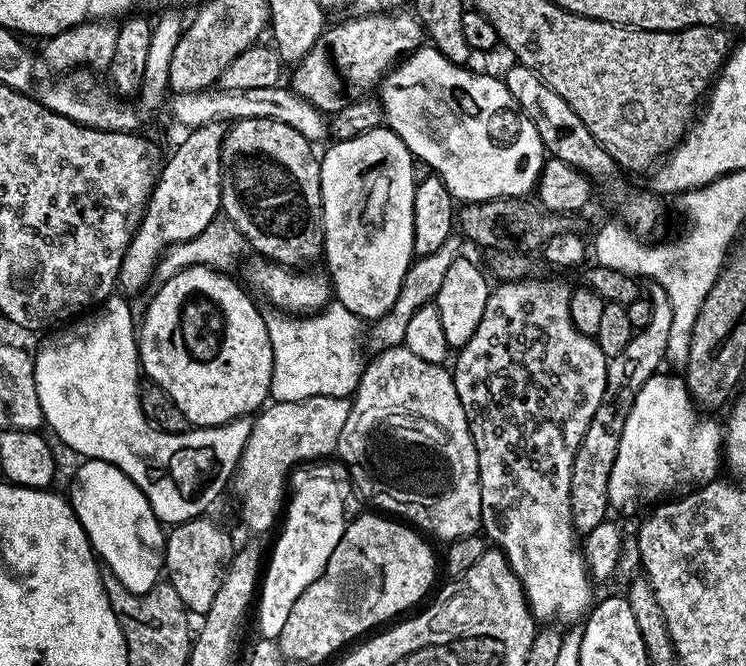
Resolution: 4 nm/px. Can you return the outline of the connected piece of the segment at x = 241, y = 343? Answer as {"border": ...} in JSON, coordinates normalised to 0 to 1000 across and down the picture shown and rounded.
{"border":[[[260,398],[247,402],[209,432],[212,434],[209,446],[200,453],[198,464],[193,468],[193,482],[190,477],[185,486],[188,551],[192,563],[202,575],[217,580],[217,586],[223,586],[223,592],[228,592],[228,598],[239,610],[239,616],[244,616],[244,622],[249,622],[253,638],[264,643],[286,643],[290,637],[307,637],[310,631],[320,631],[342,620],[361,599],[365,586],[365,521],[362,520],[362,502],[357,495],[354,482],[355,470],[343,464],[342,453],[345,455],[345,452],[326,431],[323,432],[306,416],[306,411],[286,401]]]}

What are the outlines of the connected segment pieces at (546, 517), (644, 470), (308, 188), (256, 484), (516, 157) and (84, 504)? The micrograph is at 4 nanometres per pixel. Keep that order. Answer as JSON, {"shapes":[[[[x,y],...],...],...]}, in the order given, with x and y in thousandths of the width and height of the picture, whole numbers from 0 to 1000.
{"shapes":[[[[709,417],[681,425],[670,423],[655,437],[651,471],[646,474],[646,483],[641,486],[641,503],[630,508],[630,514],[623,523],[615,524],[613,535],[617,536],[611,541],[609,566],[614,595],[618,598],[627,629],[627,644],[635,658],[635,670],[641,682],[643,734],[646,736],[643,791],[647,803],[658,815],[661,811],[665,815],[661,818],[674,829],[676,836],[681,839],[681,848],[686,851],[689,862],[697,869],[697,877],[702,883],[702,895],[708,899],[708,910],[713,914],[713,923],[718,926],[720,932],[747,931],[751,937],[761,937],[756,940],[772,940],[787,926],[796,911],[796,899],[794,901],[796,877],[791,869],[788,842],[784,839],[782,827],[775,821],[775,800],[767,787],[764,742],[757,736],[759,710],[769,700],[772,677],[796,628],[796,616],[802,616],[802,610],[810,605],[816,536],[807,532],[807,526],[800,520],[795,506],[780,502],[768,489],[764,477],[764,447],[768,434],[760,432],[751,420],[718,419]]],[[[910,563],[873,565],[855,586],[850,598],[850,610],[839,628],[839,640],[834,646],[834,658],[828,664],[828,682],[823,688],[823,700],[818,706],[815,725],[815,754],[839,773],[847,775],[857,763],[867,764],[897,748],[910,748],[934,733],[961,719],[964,703],[968,703],[968,668],[971,649],[954,631],[937,631],[933,626],[936,613],[922,589],[918,572]]],[[[362,177],[318,180],[300,200],[295,221],[298,291],[295,309],[312,342],[318,342],[334,374],[383,402],[418,399],[434,383],[434,317],[429,290],[429,243],[420,212],[405,207],[394,189]]],[[[422,595],[394,604],[361,605],[338,631],[335,658],[308,722],[308,739],[322,749],[322,775],[335,797],[359,799],[371,791],[383,763],[381,731],[385,727],[387,731],[391,701],[406,691],[429,691],[444,679],[446,683],[472,611],[460,595]]],[[[564,69],[552,80],[551,84],[536,92],[529,102],[524,104],[508,122],[509,141],[507,152],[515,167],[515,180],[519,191],[525,194],[528,201],[534,201],[534,207],[539,207],[539,213],[552,228],[554,236],[564,248],[575,246],[578,257],[588,264],[590,270],[601,281],[601,288],[613,302],[631,303],[639,306],[647,300],[666,300],[674,294],[689,294],[702,297],[709,293],[708,287],[717,284],[724,275],[724,258],[728,257],[732,245],[732,227],[727,207],[723,206],[721,195],[717,194],[716,183],[705,174],[696,162],[694,153],[680,132],[677,122],[668,113],[665,114],[642,114],[638,108],[631,108],[631,101],[618,99],[603,93],[591,81],[591,78],[578,69]]],[[[114,689],[97,721],[94,749],[115,796],[123,826],[180,892],[196,892],[220,859],[221,794],[201,754],[164,706],[135,691]]]]}

